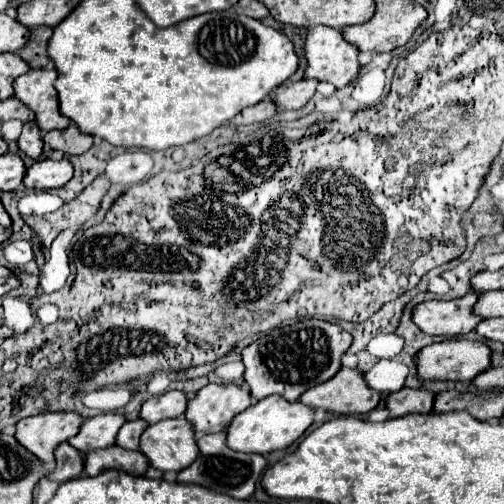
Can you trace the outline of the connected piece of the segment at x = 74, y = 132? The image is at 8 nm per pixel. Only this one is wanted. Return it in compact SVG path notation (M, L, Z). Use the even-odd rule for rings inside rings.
M70 124L66 130L52 130L42 134L42 140L52 148L60 150L62 154L80 156L92 146L92 136L82 134L74 124Z

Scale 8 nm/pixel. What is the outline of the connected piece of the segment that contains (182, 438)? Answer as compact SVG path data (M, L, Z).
M184 416L148 426L140 438L140 450L150 460L150 466L162 472L180 472L198 458L194 430Z

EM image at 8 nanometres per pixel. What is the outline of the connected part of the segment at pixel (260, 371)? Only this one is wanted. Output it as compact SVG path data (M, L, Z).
M310 318L292 326L276 328L242 350L246 366L244 380L256 400L262 400L270 394L280 394L286 400L296 402L308 388L330 380L340 370L340 358L350 344L352 336L338 324L326 320Z

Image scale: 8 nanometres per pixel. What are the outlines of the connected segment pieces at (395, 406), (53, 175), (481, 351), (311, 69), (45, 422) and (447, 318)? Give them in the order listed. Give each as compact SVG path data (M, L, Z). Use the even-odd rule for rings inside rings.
M402 388L390 394L386 400L386 406L390 408L390 418L406 416L412 412L428 414L432 412L432 404L434 404L434 394L418 388Z
M36 160L24 176L24 186L30 190L62 188L72 178L72 164L62 160Z
M444 340L422 348L416 356L420 378L426 380L474 380L490 368L492 350L484 342Z
M314 26L306 34L304 78L318 82L330 82L336 88L344 88L358 76L358 50L348 44L340 30L328 26Z
M42 412L24 418L16 426L16 440L54 468L54 450L60 442L80 432L84 418L78 412Z
M476 292L458 300L430 300L414 308L414 324L430 336L462 336L474 330L482 318L474 314Z

